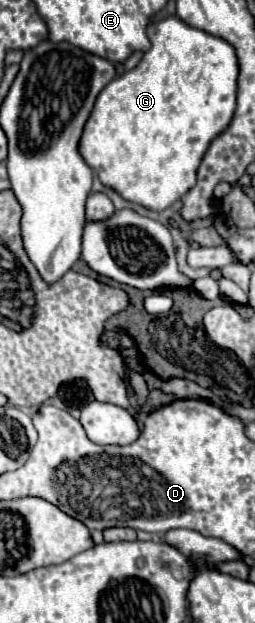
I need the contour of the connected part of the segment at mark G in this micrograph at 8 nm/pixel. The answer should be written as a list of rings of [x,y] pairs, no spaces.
[[[177,16],[151,22],[147,26],[147,36],[151,48],[143,54],[141,62],[133,70],[113,78],[97,96],[79,150],[105,186],[111,186],[129,202],[159,212],[183,198],[195,186],[197,168],[207,146],[231,124],[239,64],[235,48],[227,40],[197,30]]]

